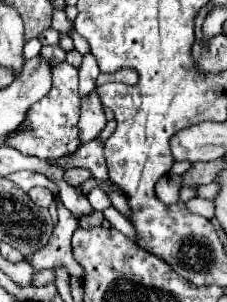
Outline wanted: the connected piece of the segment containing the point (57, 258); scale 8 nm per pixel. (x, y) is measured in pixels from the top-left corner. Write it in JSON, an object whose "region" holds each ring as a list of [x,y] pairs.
{"region":[[[59,205],[59,223],[55,225],[53,235],[49,237],[49,243],[31,253],[31,257],[27,259],[29,265],[37,271],[65,267],[71,277],[81,277],[83,269],[77,265],[71,253],[71,235],[77,229],[77,225],[79,221],[71,215],[71,211]]]}

